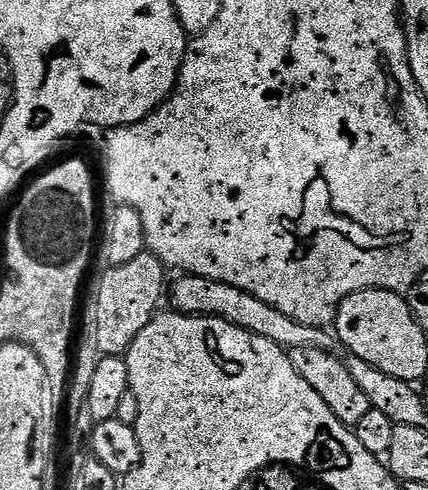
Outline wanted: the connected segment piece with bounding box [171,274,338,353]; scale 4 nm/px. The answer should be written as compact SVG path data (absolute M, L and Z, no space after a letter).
M180 274L172 284L171 307L184 316L217 316L242 330L250 330L250 334L258 334L258 338L270 338L279 348L317 348L323 352L335 353L338 341L328 328L302 326L302 322L294 322L294 318L286 318L286 314L274 310L274 306L254 298L254 294L246 294L246 290L238 290L238 286L226 286L226 282L214 282L210 278Z

